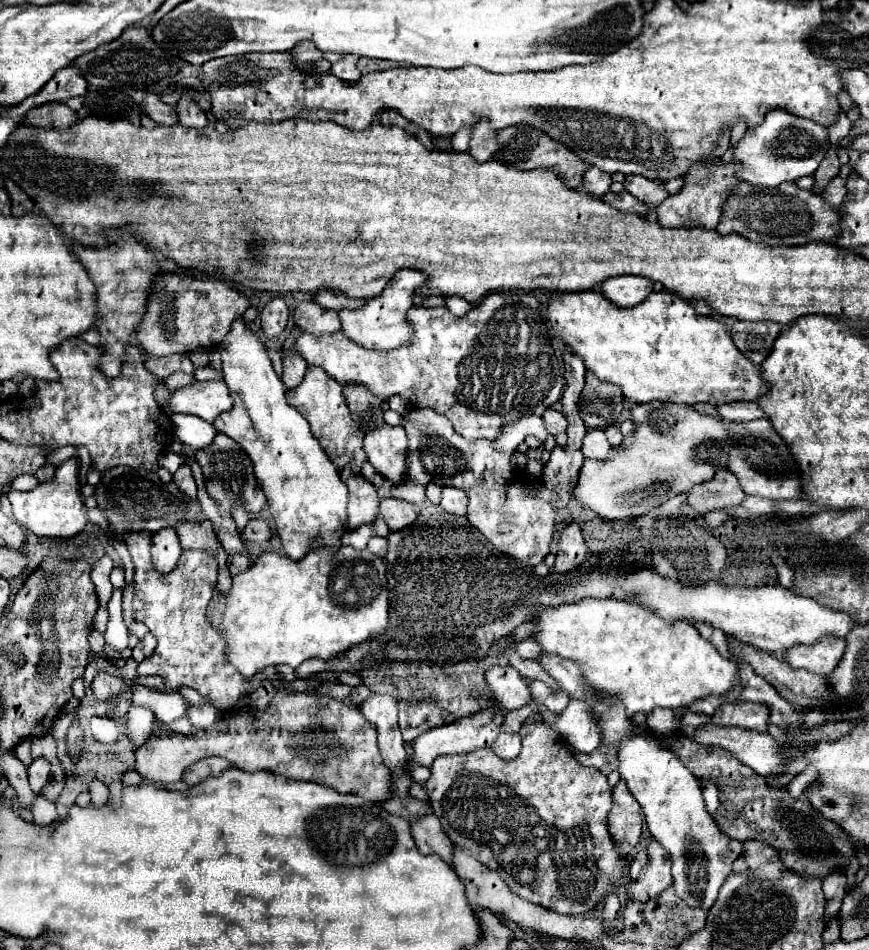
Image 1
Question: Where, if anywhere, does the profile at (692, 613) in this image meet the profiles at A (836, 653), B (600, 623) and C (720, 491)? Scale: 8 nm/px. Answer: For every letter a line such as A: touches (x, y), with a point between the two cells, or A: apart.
A: touches (814, 643)
B: touches (660, 615)
C: apart

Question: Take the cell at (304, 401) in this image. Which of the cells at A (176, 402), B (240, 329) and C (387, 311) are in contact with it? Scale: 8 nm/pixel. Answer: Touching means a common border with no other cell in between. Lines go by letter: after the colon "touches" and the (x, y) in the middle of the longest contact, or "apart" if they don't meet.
A: apart
B: touches (311, 431)
C: apart

